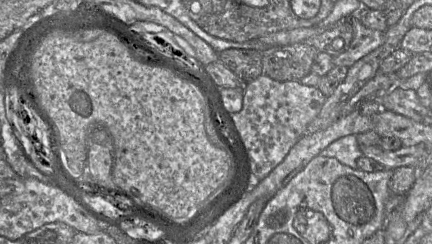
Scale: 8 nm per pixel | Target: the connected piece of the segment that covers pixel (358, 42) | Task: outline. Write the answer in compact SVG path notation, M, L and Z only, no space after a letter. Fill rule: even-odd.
M350 16L349 18L353 27L353 39L345 52L333 57L334 66L349 68L385 41L385 32L365 27L359 16Z

